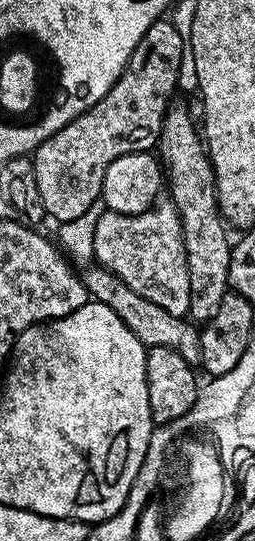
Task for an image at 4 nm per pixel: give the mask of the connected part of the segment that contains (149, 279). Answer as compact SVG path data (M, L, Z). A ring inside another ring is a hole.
M155 205L140 215L107 212L96 225L94 259L99 267L110 270L128 288L160 305L180 318L190 313L188 264L182 239L182 221L173 205Z

